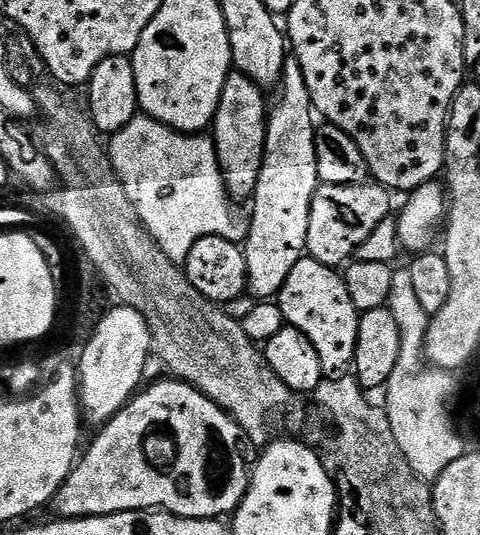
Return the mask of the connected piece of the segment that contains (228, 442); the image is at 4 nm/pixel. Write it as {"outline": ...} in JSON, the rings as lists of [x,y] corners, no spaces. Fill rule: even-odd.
{"outline":[[[169,381],[147,385],[116,417],[101,427],[102,435],[87,450],[85,447],[54,496],[52,509],[57,517],[91,518],[129,510],[156,509],[181,518],[221,519],[233,515],[248,492],[252,473],[251,463],[246,463],[246,454],[242,451],[242,429],[207,394],[189,382]]]}

